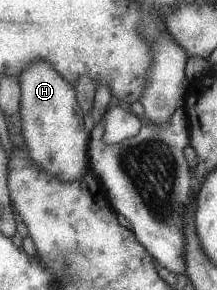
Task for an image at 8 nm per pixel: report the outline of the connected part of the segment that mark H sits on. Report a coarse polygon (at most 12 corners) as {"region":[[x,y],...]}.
{"region":[[46,61],[19,78],[19,134],[60,181],[88,174],[77,92]]}

